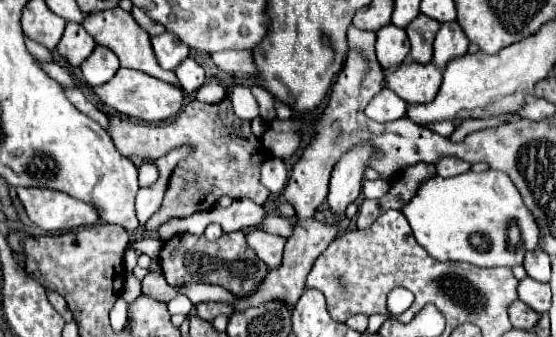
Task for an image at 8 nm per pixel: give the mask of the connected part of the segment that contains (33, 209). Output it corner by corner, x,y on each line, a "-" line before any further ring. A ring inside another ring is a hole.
16,188
28,218
44,232
70,230
98,222
98,212
86,202
80,202
66,192
50,188

